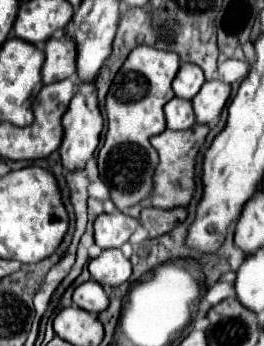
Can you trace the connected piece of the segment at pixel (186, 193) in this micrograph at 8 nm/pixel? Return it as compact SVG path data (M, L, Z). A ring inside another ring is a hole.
M196 124L196 128L190 128L190 130L180 130L180 132L174 132L174 130L164 130L162 134L154 136L150 142L152 146L158 150L158 156L160 156L160 162L158 162L158 168L156 168L156 174L154 174L154 192L148 200L144 200L142 204L136 204L128 210L130 216L138 218L140 210L144 206L156 206L156 208L176 208L176 206L188 206L192 196L194 196L194 188L196 188L196 156L208 136L210 128L204 126L204 124Z

